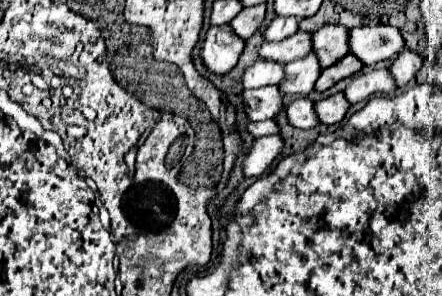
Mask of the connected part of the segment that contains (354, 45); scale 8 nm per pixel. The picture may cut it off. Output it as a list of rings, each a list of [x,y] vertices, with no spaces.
[[[360,26],[348,32],[348,52],[364,66],[388,60],[404,50],[404,38],[392,26]]]

